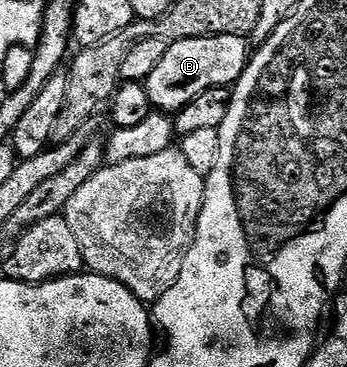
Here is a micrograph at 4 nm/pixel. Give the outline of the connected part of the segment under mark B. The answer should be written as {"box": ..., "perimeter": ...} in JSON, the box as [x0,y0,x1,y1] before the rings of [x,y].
{"box":[146,34,250,114],"perimeter":[[[218,34],[202,38],[186,38],[169,43],[166,54],[149,74],[146,87],[153,109],[165,114],[179,114],[198,94],[211,88],[235,85],[250,59],[250,47],[243,35]]]}

